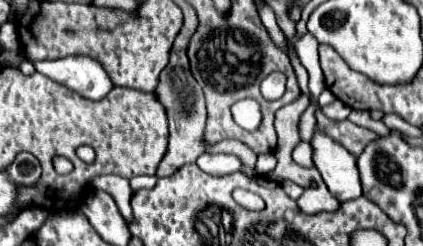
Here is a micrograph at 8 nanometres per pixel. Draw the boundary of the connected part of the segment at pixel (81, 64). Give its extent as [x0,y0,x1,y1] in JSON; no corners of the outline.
[33,56,113,100]

